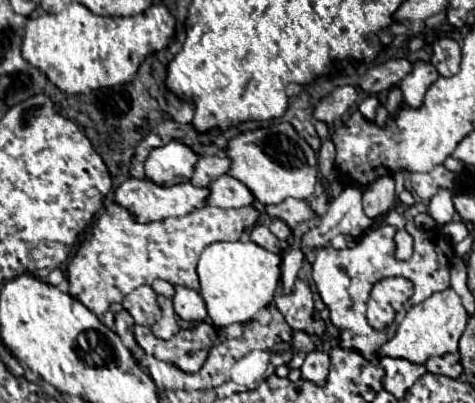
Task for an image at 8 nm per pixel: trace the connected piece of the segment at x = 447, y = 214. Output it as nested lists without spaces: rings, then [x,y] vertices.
[[[441,189],[427,205],[427,213],[441,225],[449,223],[455,215],[455,207],[453,207],[453,201],[451,201],[451,191],[447,189]]]

